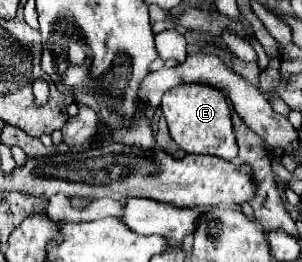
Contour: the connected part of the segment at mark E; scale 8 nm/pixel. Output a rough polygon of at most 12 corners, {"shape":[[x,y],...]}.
{"shape":[[223,90],[163,94],[171,138],[187,154],[237,156]]}

